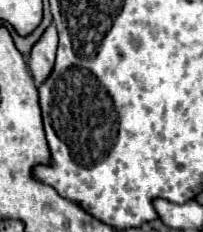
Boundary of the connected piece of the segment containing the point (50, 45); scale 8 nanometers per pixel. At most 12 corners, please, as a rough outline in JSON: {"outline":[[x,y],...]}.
{"outline":[[52,25],[28,59],[36,87],[52,73],[58,35]]}

